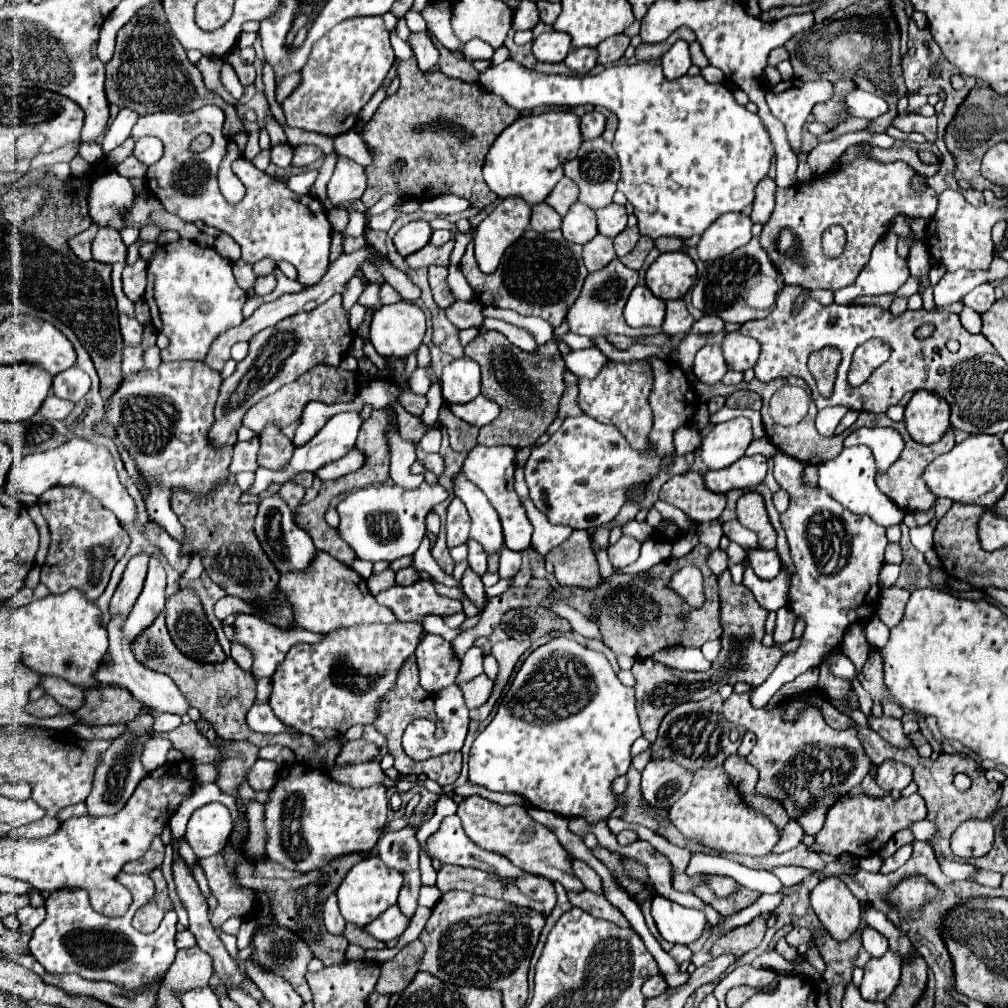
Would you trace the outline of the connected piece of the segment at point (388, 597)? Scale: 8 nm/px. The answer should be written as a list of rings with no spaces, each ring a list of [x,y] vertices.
[[[418,580],[412,586],[392,586],[380,592],[376,600],[390,608],[400,622],[422,622],[426,614],[444,618],[462,610],[458,600],[440,596],[430,580]]]

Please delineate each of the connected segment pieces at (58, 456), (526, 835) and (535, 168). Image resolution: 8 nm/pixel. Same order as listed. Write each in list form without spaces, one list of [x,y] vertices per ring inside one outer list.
[[[72,438],[70,442],[66,442],[54,450],[24,456],[20,466],[10,468],[6,482],[16,484],[16,492],[28,492],[34,496],[40,496],[42,492],[46,492],[48,488],[58,486],[58,484],[80,486],[86,492],[90,492],[92,496],[96,496],[108,510],[112,510],[118,516],[118,520],[130,524],[132,518],[136,516],[132,498],[128,496],[126,488],[118,482],[118,474],[116,474],[110,452],[104,446],[92,444],[84,438]]]
[[[470,796],[458,804],[456,814],[462,820],[464,832],[468,834],[468,838],[472,838],[472,842],[476,842],[476,846],[484,850],[492,850],[496,854],[504,854],[504,858],[508,858],[514,866],[522,868],[528,874],[548,878],[550,882],[560,882],[568,892],[584,890],[578,878],[572,874],[572,866],[568,864],[568,852],[556,840],[554,832],[534,822],[530,814],[526,812],[526,808],[516,806],[516,804],[500,806],[482,796]]]
[[[542,112],[522,116],[510,124],[492,144],[484,162],[484,180],[498,198],[524,198],[530,206],[548,198],[564,176],[562,166],[576,158],[582,144],[580,118],[572,112]]]

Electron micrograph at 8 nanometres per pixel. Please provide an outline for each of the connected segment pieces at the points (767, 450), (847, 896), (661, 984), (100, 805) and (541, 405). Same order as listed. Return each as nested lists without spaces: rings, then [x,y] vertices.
[[[766,436],[760,438],[760,440],[752,440],[752,444],[746,450],[746,456],[754,456],[754,454],[762,454],[766,458],[772,458],[772,454],[776,454],[774,444]]]
[[[838,876],[824,878],[810,896],[824,930],[838,942],[848,940],[860,926],[860,902]]]
[[[652,976],[652,978],[648,978],[648,980],[644,982],[644,986],[642,986],[642,994],[644,994],[646,998],[656,998],[656,996],[660,996],[666,988],[668,988],[668,986],[666,986],[664,978],[660,978],[660,976]]]
[[[146,712],[140,714],[134,722],[128,722],[130,732],[122,734],[120,738],[116,738],[112,742],[112,746],[108,748],[108,752],[102,756],[98,768],[96,768],[96,776],[94,776],[94,786],[90,796],[86,798],[88,804],[88,812],[92,816],[108,816],[108,814],[116,814],[122,810],[122,806],[128,802],[128,798],[132,796],[134,788],[138,786],[138,782],[148,774],[140,762],[140,748],[142,742],[150,740],[150,732],[152,732],[152,724],[154,724],[154,714]]]
[[[496,330],[480,332],[466,348],[466,356],[480,364],[482,370],[482,396],[494,400],[502,410],[496,428],[480,428],[478,444],[496,446],[506,444],[512,448],[532,446],[538,436],[542,436],[554,422],[558,412],[558,402],[564,392],[564,362],[560,350],[554,342],[544,344],[538,352],[528,354],[512,346],[506,336]]]

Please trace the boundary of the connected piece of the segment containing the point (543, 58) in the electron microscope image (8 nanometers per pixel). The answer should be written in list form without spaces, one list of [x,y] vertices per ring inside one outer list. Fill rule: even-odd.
[[[546,32],[534,40],[534,56],[538,62],[562,62],[570,52],[570,38],[564,32]]]

